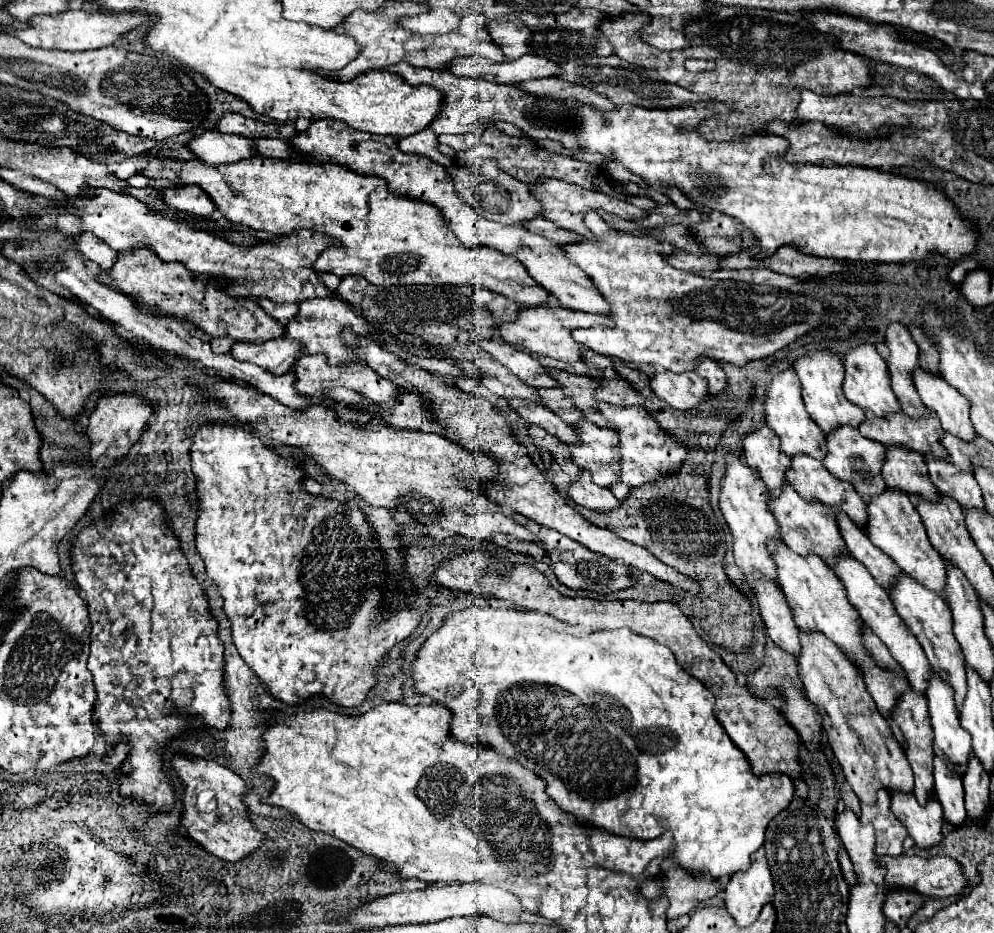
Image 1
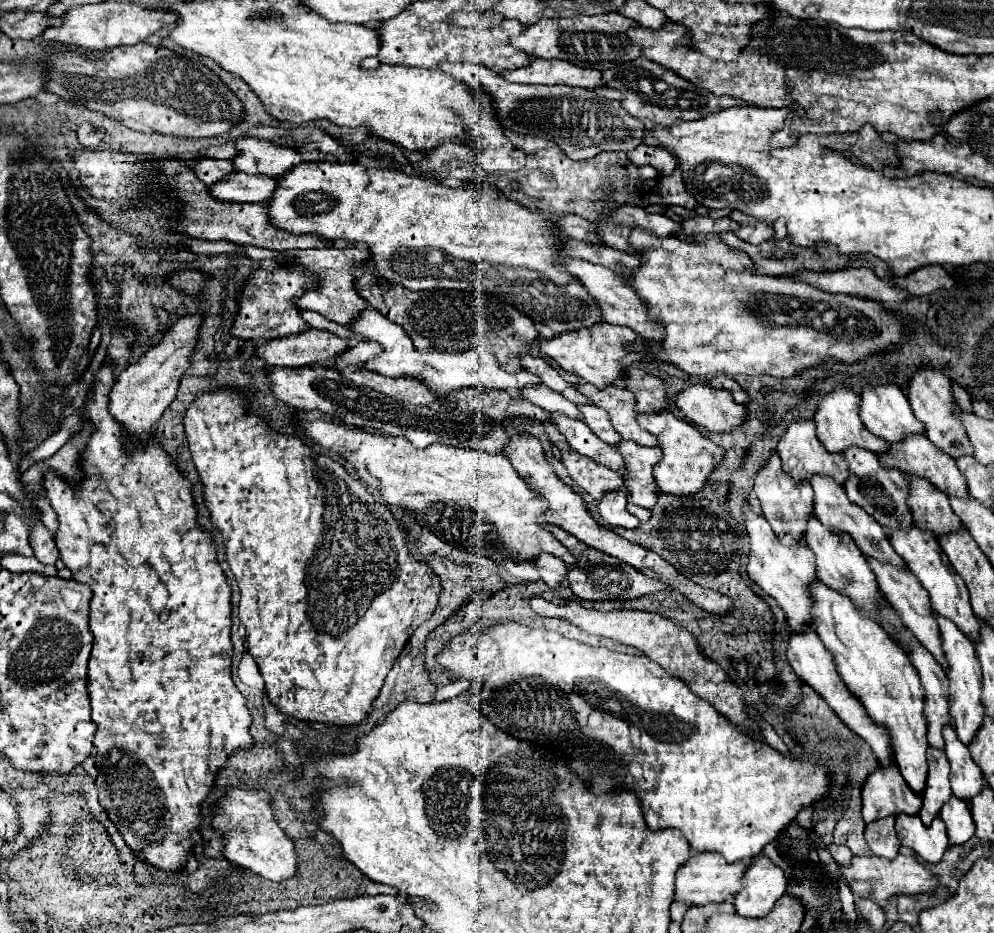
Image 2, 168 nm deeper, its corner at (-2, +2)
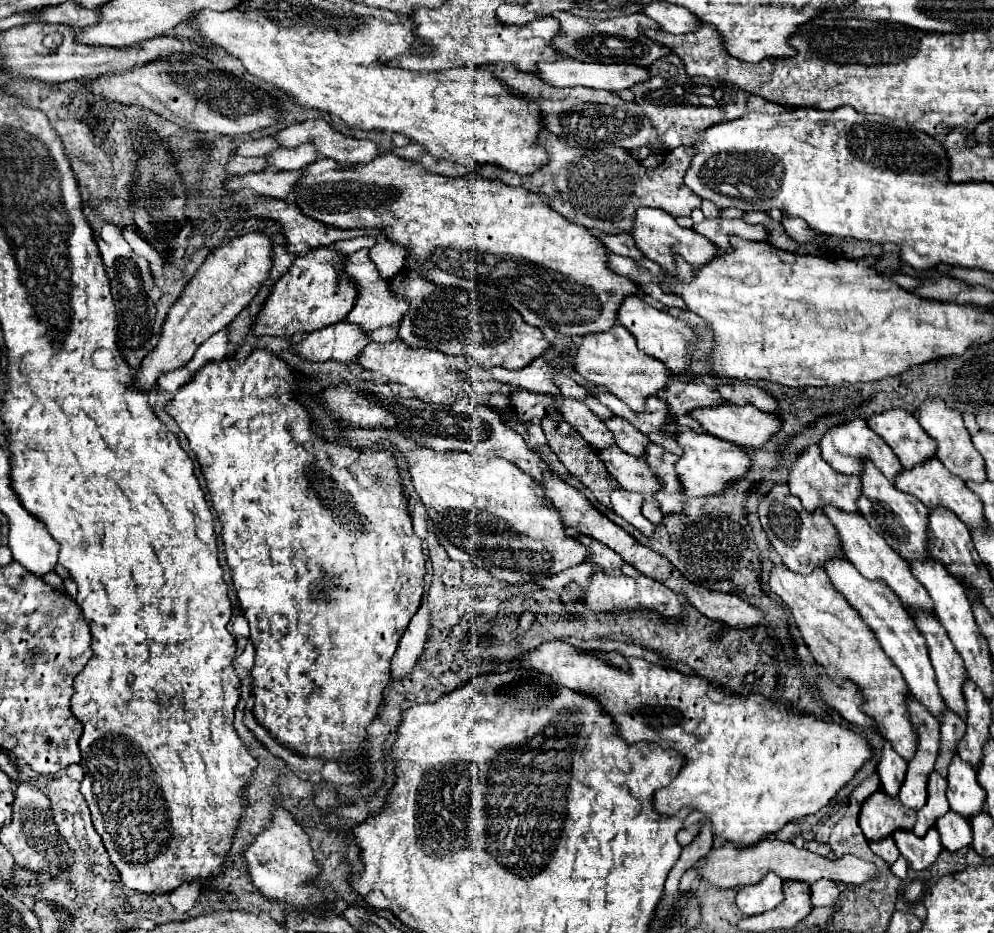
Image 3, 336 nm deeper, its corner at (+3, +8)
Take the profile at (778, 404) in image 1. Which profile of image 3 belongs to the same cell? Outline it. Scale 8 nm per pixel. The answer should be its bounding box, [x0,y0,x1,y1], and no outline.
[789,446,863,512]

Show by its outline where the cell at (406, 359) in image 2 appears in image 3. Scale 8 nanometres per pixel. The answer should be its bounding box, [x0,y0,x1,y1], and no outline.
[491,356,559,396]

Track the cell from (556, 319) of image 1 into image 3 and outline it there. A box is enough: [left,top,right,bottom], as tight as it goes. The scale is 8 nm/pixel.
[573,324,669,412]

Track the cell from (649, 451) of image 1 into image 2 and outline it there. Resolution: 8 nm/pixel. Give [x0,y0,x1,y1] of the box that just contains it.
[638,410,722,496]

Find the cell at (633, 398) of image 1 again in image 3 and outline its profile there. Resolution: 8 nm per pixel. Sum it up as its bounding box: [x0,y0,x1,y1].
[663,382,727,416]

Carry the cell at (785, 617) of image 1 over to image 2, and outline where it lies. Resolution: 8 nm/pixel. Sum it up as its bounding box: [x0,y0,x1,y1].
[786,628,892,758]

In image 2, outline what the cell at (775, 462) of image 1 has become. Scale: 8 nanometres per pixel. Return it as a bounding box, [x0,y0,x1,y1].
[754,452,814,542]

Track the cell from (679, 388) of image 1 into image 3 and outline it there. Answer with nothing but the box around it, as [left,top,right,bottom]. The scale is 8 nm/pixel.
[691,404,781,448]

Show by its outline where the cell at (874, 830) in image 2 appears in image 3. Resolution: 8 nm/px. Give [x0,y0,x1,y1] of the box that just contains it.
[869,838,899,866]

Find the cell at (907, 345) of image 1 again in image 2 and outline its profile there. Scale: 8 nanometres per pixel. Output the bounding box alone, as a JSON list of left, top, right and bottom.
[908,368,972,458]

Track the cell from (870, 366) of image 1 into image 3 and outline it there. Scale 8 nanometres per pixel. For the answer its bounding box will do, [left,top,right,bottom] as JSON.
[867,410,937,470]

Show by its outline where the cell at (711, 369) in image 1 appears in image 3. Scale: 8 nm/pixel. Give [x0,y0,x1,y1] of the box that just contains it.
[717,384,779,412]

